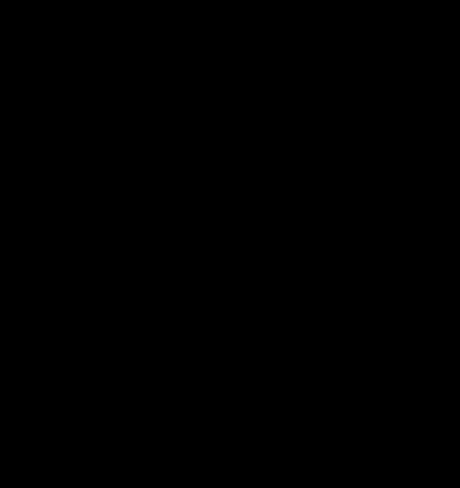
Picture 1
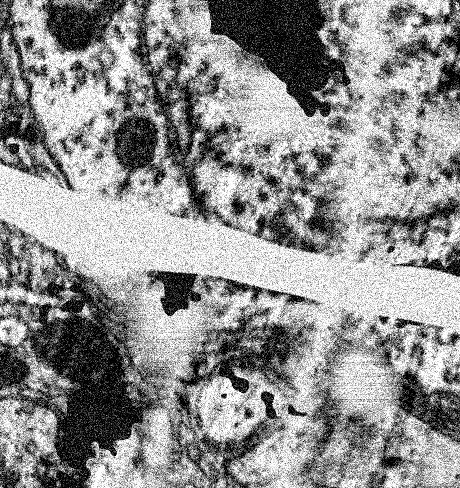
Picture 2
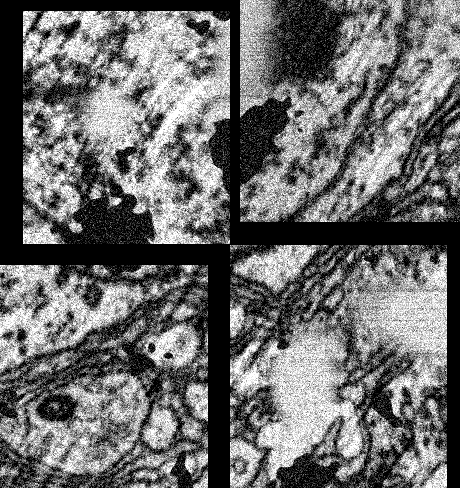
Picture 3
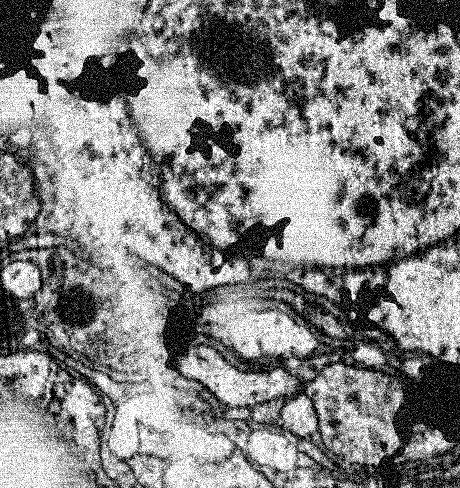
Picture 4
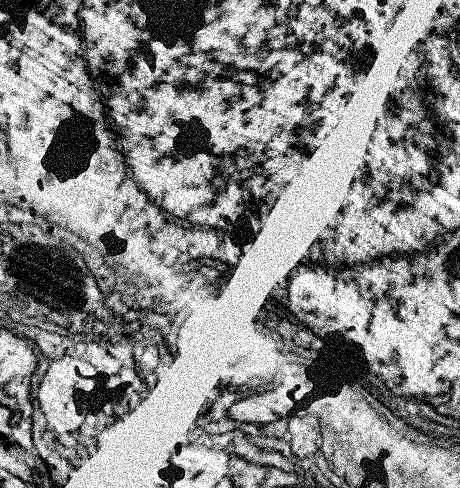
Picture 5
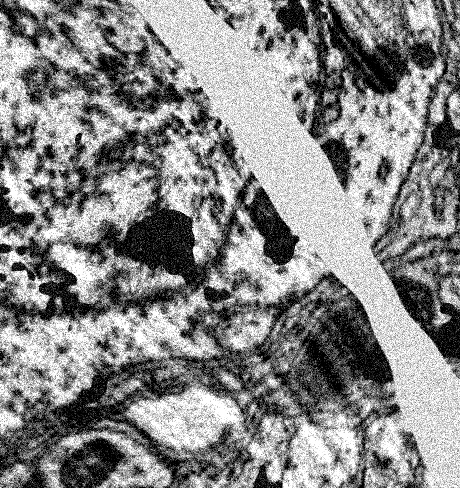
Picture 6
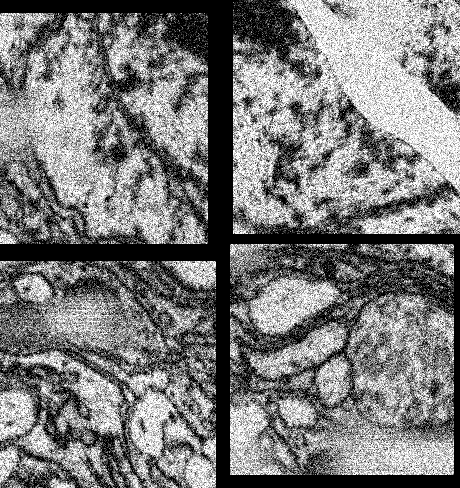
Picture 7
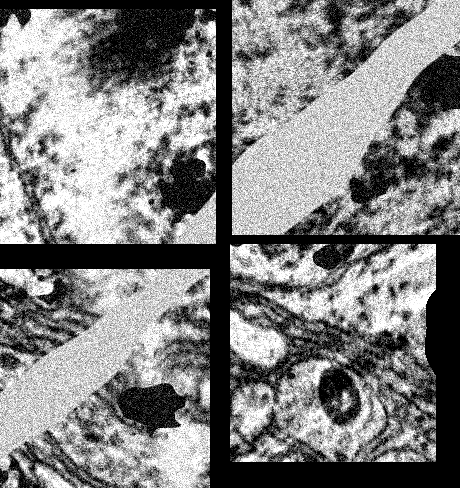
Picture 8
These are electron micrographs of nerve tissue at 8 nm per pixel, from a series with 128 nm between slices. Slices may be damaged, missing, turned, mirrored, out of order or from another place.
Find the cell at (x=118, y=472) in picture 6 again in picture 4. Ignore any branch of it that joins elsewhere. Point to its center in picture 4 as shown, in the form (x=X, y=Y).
(x=203, y=364)

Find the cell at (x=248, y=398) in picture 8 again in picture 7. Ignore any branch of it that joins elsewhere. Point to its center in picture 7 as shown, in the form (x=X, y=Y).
(x=334, y=382)

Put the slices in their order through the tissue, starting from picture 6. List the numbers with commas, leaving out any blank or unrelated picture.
6, 2, 5, 7, 4, 3, 8

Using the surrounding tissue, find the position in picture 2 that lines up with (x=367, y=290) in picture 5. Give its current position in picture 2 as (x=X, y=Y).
(x=411, y=247)

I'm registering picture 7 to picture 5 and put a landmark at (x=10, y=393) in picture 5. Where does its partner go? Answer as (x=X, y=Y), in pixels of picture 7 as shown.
(x=94, y=420)

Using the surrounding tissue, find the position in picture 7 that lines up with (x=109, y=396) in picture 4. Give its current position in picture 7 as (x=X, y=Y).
(x=130, y=388)

